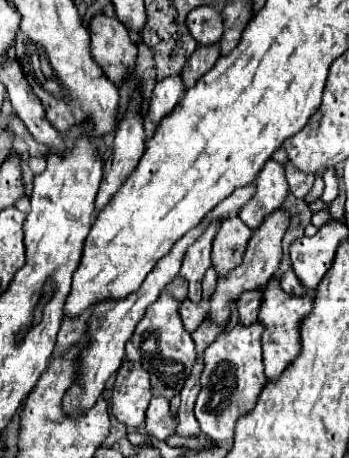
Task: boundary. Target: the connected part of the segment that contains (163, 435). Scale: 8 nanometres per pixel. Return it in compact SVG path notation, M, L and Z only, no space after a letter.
M152 397L146 411L146 429L160 441L166 441L176 433L176 417L170 411L170 401L164 397Z

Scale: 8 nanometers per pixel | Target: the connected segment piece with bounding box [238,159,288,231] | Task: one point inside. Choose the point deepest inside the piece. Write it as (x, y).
(271, 188)

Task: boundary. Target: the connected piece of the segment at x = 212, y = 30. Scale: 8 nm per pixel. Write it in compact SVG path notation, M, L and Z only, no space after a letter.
M198 7L188 15L188 29L200 45L212 45L220 41L224 33L222 13L216 7Z

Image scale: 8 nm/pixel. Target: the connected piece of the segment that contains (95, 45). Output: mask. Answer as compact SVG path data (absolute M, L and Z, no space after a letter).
M96 13L88 29L92 59L104 69L110 81L120 85L136 61L136 45L132 43L128 29L116 17L104 13Z

